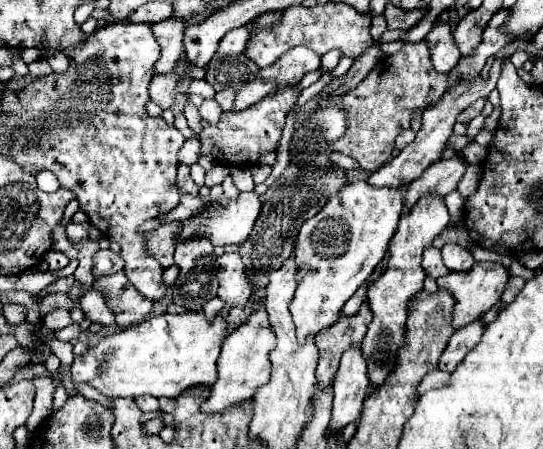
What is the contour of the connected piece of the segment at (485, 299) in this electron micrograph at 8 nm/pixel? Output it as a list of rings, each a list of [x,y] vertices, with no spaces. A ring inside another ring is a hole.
[[[474,263],[474,267],[470,271],[452,271],[444,277],[438,277],[438,287],[446,287],[454,299],[456,299],[456,305],[454,305],[454,327],[462,327],[478,317],[482,317],[502,295],[504,287],[506,287],[506,281],[510,279],[510,273],[504,265],[500,263]]]

